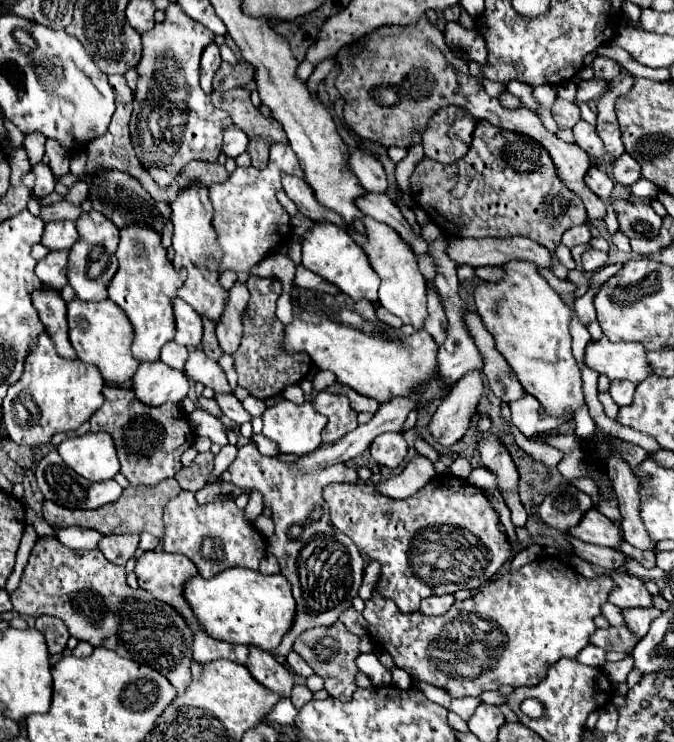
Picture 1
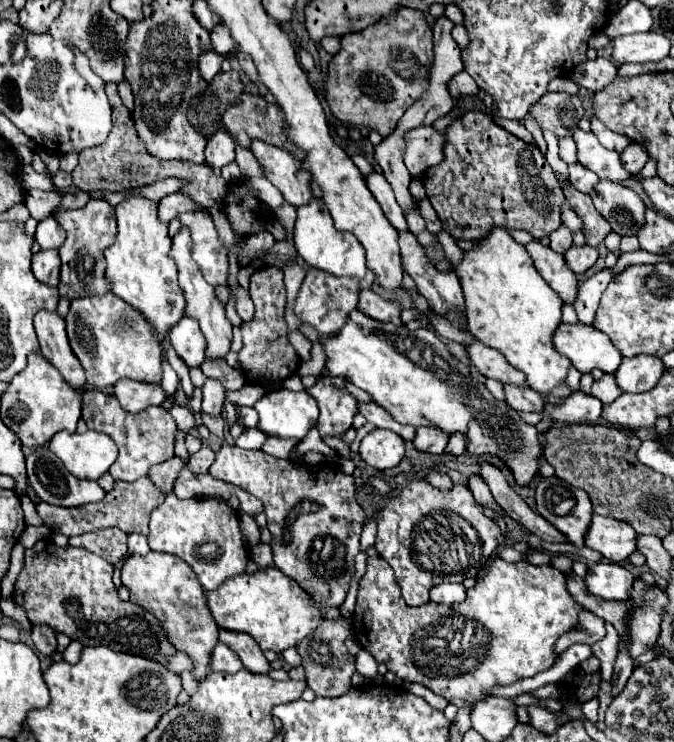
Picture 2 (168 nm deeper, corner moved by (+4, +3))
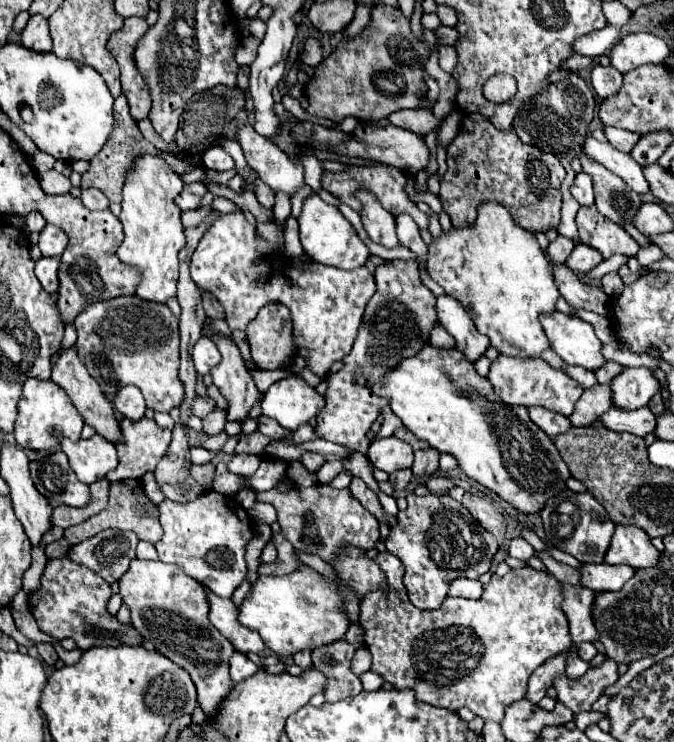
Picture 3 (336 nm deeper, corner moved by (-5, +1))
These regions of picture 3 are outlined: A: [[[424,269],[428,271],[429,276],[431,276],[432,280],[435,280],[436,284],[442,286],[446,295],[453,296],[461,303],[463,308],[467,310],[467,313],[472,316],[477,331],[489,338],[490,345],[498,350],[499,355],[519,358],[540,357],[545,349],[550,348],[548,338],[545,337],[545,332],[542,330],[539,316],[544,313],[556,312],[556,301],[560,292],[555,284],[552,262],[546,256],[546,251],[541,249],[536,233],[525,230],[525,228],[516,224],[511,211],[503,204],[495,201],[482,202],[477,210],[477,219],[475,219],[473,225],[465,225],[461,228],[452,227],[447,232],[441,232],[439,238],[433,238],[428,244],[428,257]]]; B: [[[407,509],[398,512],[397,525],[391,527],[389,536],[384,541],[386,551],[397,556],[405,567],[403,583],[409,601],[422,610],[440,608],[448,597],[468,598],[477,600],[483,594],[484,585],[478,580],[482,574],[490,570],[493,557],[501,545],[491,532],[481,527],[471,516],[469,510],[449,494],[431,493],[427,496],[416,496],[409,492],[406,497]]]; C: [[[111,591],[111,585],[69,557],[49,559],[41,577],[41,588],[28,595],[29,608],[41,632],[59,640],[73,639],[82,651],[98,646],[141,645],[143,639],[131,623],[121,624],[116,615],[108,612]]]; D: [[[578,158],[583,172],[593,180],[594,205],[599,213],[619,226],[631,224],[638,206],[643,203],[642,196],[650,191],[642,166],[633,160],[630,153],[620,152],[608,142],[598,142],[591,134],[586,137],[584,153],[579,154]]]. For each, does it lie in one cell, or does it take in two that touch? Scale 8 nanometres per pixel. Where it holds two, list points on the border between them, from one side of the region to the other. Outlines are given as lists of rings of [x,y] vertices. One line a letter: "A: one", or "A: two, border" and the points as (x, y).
A: one
B: two, border (477, 579), (464, 576), (457, 577), (448, 586), (448, 596)
C: one
D: two, border (583, 153), (586, 153), (616, 173), (641, 196)

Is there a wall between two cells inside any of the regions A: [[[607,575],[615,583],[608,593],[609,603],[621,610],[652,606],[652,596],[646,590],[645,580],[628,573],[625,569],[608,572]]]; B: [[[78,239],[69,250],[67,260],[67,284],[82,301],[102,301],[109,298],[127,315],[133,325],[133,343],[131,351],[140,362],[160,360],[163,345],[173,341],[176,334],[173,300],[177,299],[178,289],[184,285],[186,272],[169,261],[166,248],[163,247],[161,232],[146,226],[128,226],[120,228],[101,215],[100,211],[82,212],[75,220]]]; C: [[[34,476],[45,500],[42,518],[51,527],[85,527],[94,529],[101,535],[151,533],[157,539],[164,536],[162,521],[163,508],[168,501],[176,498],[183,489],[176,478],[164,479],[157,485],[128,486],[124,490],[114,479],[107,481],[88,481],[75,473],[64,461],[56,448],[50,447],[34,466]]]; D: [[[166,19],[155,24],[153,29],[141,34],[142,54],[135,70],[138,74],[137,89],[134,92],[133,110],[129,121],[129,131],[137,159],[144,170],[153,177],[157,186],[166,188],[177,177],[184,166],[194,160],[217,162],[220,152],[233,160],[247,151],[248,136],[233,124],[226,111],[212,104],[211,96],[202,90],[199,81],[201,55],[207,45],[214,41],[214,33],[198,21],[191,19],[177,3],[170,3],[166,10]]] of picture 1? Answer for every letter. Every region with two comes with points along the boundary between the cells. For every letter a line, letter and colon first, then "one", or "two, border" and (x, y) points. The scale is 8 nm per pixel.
A: one
B: two, border (120, 230), (114, 254), (117, 259), (117, 269), (106, 288), (108, 297)
C: two, border (122, 489), (119, 497), (113, 502), (94, 509), (67, 508), (48, 498), (45, 499)
D: two, border (233, 124), (230, 124), (223, 131), (221, 150)

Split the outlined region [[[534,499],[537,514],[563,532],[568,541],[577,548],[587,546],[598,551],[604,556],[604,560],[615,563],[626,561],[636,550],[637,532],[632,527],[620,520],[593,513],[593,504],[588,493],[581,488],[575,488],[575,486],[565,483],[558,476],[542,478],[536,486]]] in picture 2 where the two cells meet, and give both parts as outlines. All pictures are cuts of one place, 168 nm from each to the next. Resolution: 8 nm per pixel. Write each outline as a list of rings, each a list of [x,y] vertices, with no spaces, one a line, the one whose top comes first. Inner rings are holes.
[[[554,475],[552,478],[542,478],[538,482],[534,499],[536,501],[537,514],[548,520],[560,532],[563,532],[568,541],[574,546],[579,549],[585,546],[584,537],[593,514],[593,504],[586,491],[581,490],[581,488],[575,488],[575,486],[565,483],[564,480]]]
[[[593,513],[584,544],[598,551],[604,560],[620,563],[636,550],[636,536],[637,532],[628,524]]]

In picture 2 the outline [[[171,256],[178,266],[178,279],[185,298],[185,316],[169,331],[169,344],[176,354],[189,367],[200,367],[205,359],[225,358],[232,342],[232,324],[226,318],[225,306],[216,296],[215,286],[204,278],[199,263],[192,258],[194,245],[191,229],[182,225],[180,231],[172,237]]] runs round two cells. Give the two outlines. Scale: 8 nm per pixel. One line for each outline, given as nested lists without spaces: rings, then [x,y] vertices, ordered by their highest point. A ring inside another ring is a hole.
[[[182,225],[180,231],[172,237],[171,256],[178,266],[178,279],[185,298],[185,316],[195,318],[200,326],[200,331],[206,340],[206,359],[225,358],[229,353],[232,342],[232,324],[226,318],[225,306],[218,300],[216,296],[215,286],[204,278],[203,272],[200,270],[199,263],[192,258],[192,248],[194,245],[191,236],[191,229]]]
[[[184,316],[184,319],[169,331],[169,344],[189,367],[200,367],[206,359],[206,340],[195,318]]]

